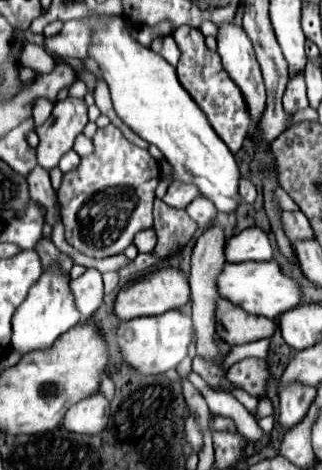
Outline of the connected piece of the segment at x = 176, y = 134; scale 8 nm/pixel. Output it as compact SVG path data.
M115 17L107 27L99 25L93 33L93 45L89 55L101 65L105 83L111 89L115 113L127 123L141 139L159 147L167 163L171 165L171 177L161 179L155 195L162 199L171 181L191 183L199 193L209 199L219 213L235 211L243 199L239 197L239 167L233 153L219 139L209 125L205 113L195 105L191 95L181 87L175 67L167 65L159 53L139 45L131 35L131 25Z

